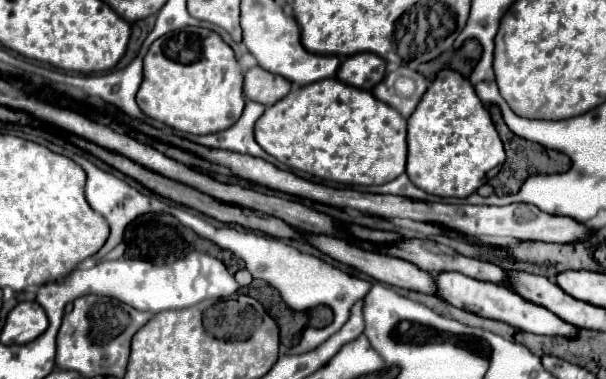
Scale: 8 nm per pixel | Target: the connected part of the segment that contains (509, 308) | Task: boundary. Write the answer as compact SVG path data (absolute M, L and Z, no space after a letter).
M442 272L436 276L438 288L440 288L440 298L446 300L448 304L474 312L478 316L484 318L492 318L492 320L500 320L510 324L512 328L524 330L524 332L532 332L538 336L564 336L574 340L578 336L578 328L574 324L564 322L562 318L558 318L556 314L552 314L550 310L546 310L544 306L538 306L530 300L524 300L520 294L516 294L514 290L502 286L502 284L490 284L490 282L480 282L468 276L460 276L458 272Z

